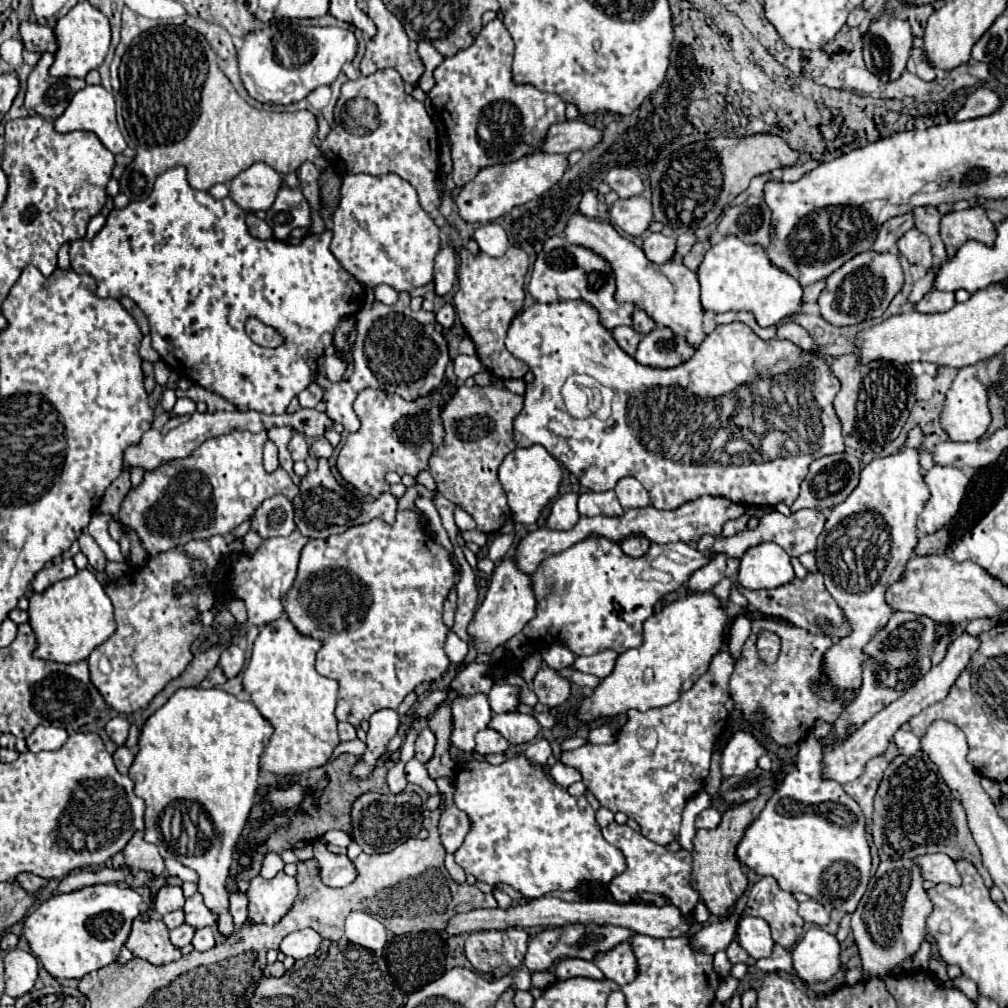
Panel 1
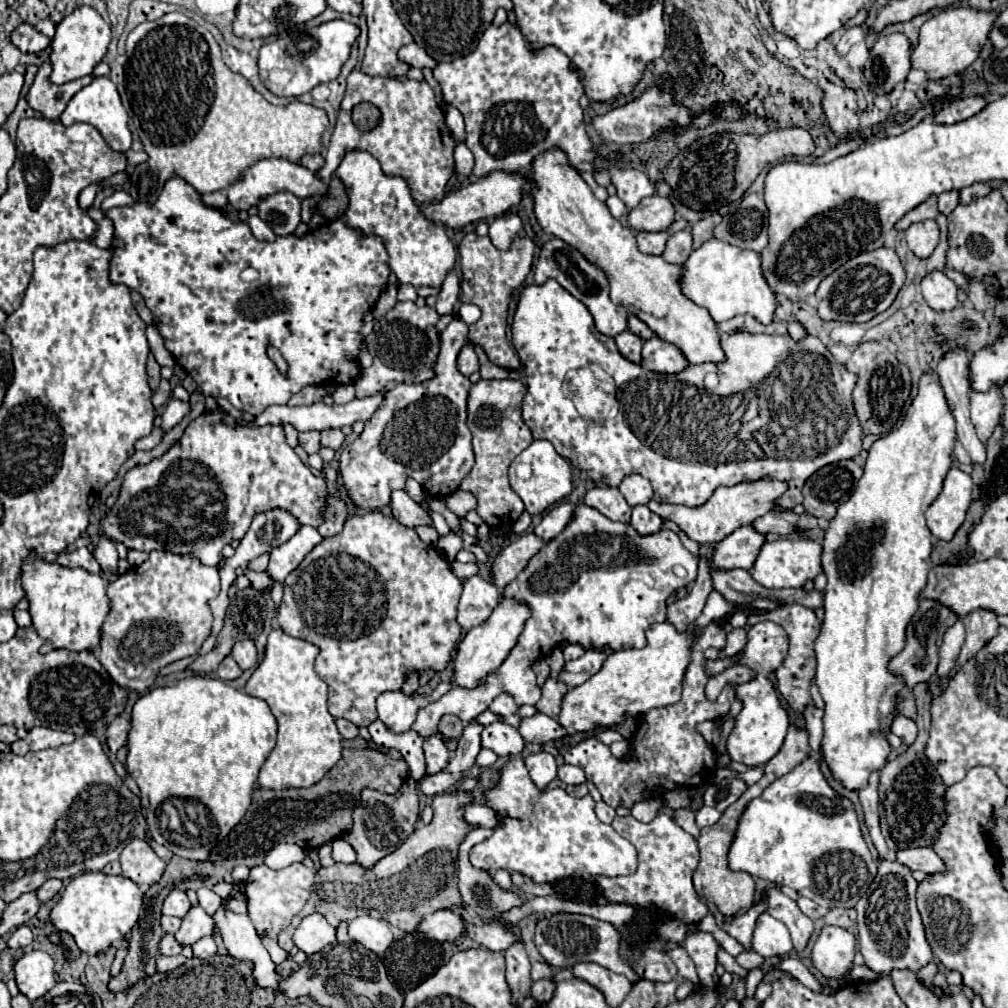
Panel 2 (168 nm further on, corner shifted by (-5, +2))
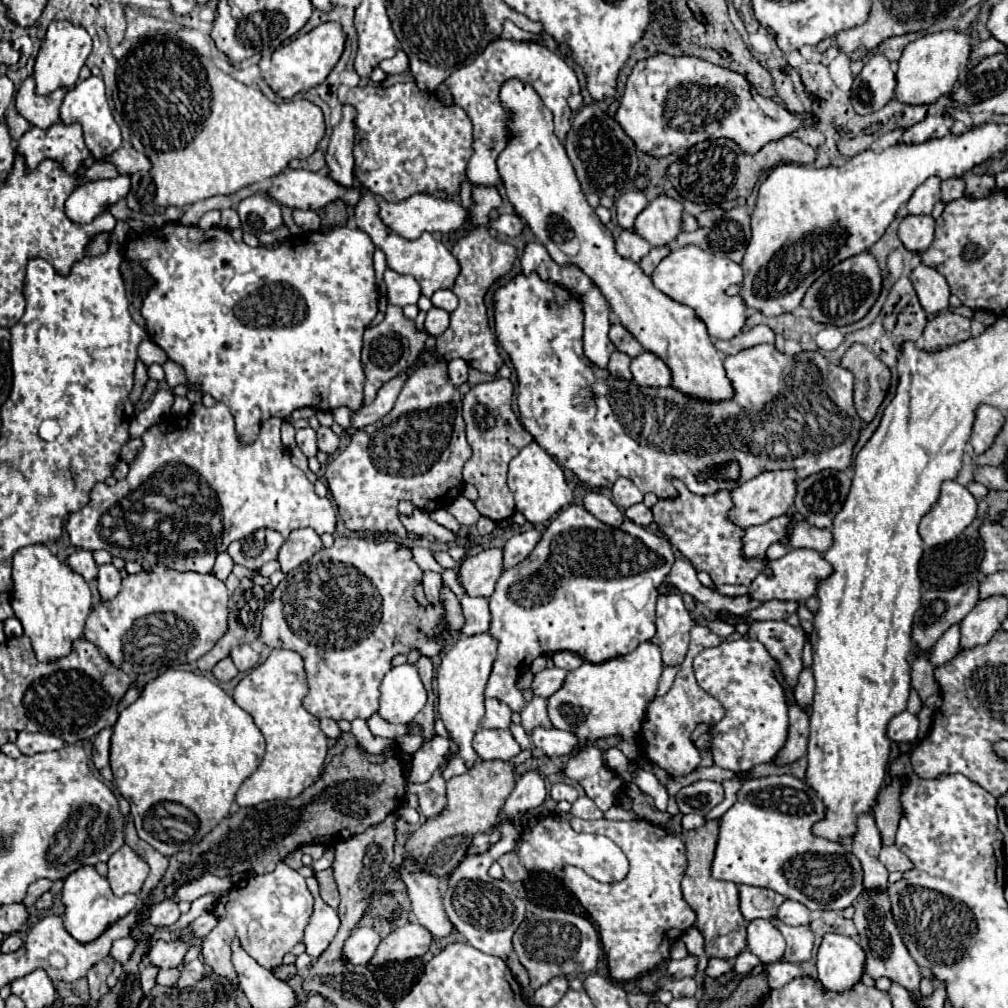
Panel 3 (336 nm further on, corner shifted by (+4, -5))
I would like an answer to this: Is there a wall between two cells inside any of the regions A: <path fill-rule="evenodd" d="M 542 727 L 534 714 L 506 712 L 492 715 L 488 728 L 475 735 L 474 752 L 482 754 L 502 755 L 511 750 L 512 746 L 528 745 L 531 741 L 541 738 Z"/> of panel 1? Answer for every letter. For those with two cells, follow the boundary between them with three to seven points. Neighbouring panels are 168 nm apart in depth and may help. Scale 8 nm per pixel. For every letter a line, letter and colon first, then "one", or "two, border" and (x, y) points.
A: two, border (488, 727), (496, 729), (508, 741), (511, 747)

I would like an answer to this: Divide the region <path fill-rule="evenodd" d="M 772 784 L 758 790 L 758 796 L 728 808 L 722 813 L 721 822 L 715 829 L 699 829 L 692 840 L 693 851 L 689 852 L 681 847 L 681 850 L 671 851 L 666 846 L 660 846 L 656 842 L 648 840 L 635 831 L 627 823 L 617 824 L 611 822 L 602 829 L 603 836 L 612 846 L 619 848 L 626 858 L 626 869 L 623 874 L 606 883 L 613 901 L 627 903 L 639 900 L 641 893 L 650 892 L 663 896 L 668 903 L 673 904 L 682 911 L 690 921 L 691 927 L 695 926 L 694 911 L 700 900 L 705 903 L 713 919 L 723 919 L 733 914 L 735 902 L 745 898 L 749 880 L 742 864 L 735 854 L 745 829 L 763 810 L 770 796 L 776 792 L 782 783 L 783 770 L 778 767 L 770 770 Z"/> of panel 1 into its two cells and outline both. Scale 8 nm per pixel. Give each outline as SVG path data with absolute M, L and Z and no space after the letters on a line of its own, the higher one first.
M778 767L770 770L772 774L772 784L758 790L758 796L751 800L740 803L735 807L728 808L722 813L721 822L715 829L699 829L695 833L692 840L692 879L691 886L697 891L700 899L705 903L705 907L709 909L713 919L723 919L730 914L733 914L733 906L735 902L741 898L745 898L749 880L745 871L742 869L742 864L737 860L735 854L737 844L739 844L745 829L763 810L765 803L770 796L776 792L780 783L782 783L783 770Z
M611 822L602 829L603 836L612 846L619 848L626 858L626 869L623 874L606 883L613 901L627 903L639 900L641 893L650 892L663 896L668 903L673 904L682 911L690 921L691 927L695 926L694 911L700 902L700 896L691 886L692 879L692 852L684 850L671 851L666 846L648 840L635 831L627 823L617 824Z

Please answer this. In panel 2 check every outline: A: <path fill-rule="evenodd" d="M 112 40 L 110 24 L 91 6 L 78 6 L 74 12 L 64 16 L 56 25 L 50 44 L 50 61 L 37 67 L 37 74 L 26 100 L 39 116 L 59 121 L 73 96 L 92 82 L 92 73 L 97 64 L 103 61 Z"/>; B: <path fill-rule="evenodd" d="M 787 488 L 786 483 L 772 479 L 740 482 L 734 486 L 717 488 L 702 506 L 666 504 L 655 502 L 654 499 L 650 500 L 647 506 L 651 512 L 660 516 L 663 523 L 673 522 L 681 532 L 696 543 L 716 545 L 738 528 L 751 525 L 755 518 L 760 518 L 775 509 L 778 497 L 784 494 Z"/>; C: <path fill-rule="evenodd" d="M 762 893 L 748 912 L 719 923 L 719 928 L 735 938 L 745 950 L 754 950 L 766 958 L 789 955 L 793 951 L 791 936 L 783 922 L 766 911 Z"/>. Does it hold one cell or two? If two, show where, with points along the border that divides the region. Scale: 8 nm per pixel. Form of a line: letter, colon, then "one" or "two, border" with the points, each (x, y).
A: two, border (49, 61), (51, 65), (49, 79), (55, 83), (64, 83), (71, 79), (90, 75)
B: one
C: two, border (764, 912), (756, 919), (752, 928), (752, 948)

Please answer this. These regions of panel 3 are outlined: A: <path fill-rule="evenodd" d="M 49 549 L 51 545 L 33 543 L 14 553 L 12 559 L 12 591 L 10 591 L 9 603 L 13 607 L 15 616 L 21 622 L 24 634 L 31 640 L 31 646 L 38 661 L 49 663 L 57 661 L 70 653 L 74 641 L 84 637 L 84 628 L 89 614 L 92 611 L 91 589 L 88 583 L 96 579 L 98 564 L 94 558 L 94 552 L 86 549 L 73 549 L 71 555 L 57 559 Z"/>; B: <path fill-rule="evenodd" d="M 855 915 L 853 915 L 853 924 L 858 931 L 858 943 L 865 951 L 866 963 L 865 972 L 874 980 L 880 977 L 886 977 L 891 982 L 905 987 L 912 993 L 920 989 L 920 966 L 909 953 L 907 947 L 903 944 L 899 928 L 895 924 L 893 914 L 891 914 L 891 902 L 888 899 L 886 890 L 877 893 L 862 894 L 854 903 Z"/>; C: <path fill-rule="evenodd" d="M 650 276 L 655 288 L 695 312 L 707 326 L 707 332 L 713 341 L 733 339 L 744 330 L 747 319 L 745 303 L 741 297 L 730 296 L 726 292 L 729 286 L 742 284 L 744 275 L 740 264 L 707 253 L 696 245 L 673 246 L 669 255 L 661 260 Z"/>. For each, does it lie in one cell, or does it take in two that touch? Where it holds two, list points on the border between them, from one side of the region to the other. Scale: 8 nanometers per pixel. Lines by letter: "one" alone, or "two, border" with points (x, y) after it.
A: two, border (64, 558), (66, 563), (87, 583)
B: one
C: one

